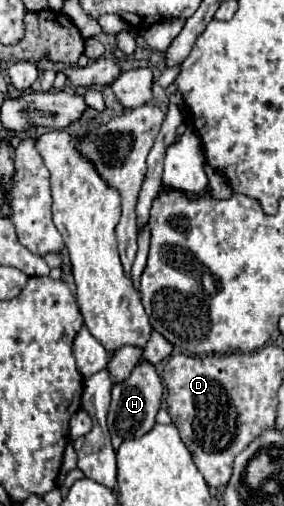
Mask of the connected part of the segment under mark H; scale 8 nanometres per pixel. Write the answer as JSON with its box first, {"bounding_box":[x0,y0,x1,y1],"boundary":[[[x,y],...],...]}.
{"bounding_box":[107,362,163,450],"boundary":[[[145,362],[145,364],[135,366],[131,376],[125,382],[115,384],[111,396],[113,398],[111,398],[111,406],[109,406],[109,414],[107,414],[107,426],[109,426],[113,450],[117,450],[121,446],[121,442],[139,438],[155,426],[155,416],[161,408],[161,398],[163,398],[163,384],[161,384],[161,378],[159,378],[155,366]]]}

